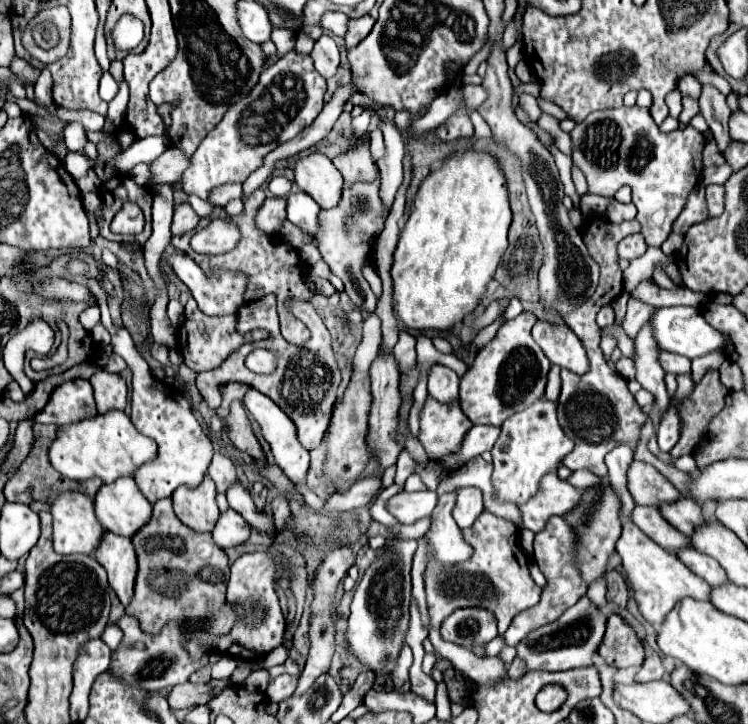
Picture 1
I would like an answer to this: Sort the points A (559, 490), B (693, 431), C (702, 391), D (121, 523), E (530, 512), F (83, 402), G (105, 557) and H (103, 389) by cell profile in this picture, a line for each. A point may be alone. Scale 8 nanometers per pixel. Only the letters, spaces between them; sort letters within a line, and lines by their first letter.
A E
B C
D
F
G
H

